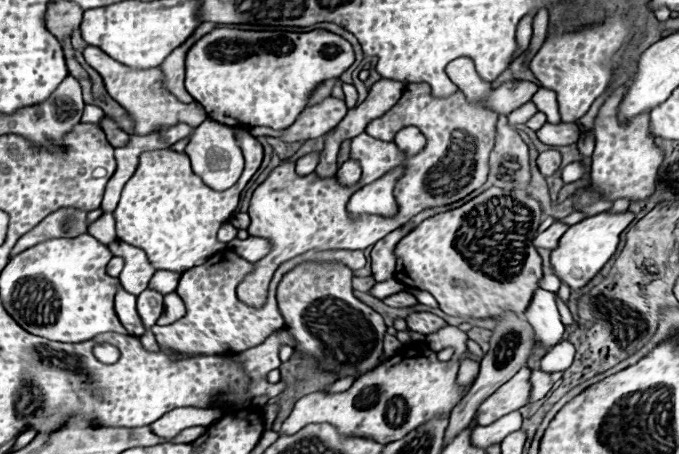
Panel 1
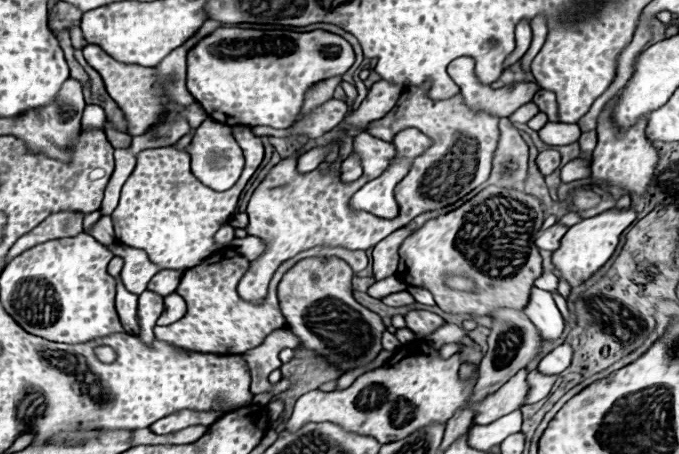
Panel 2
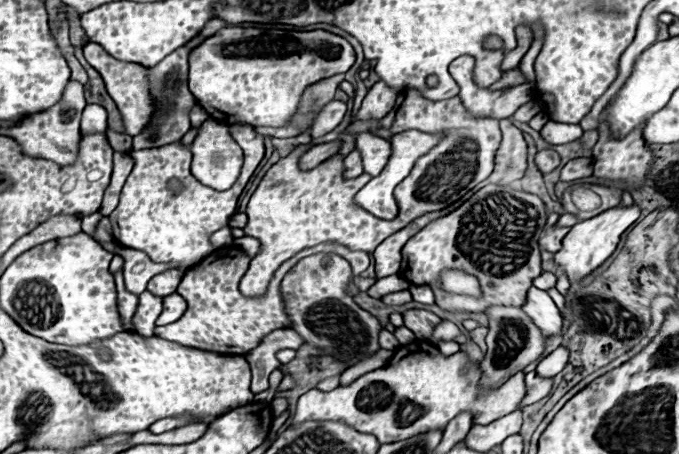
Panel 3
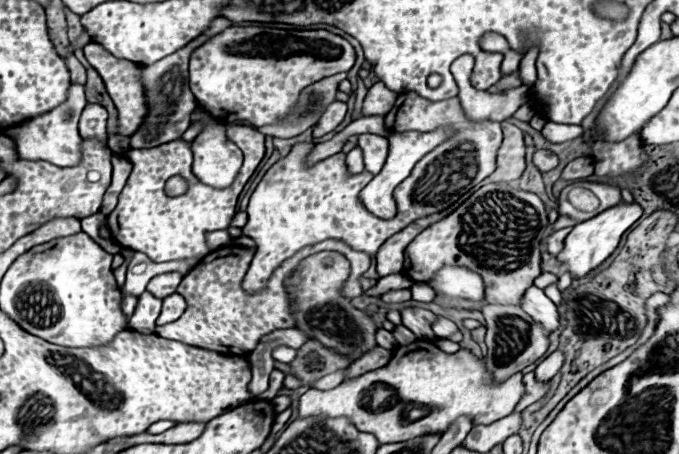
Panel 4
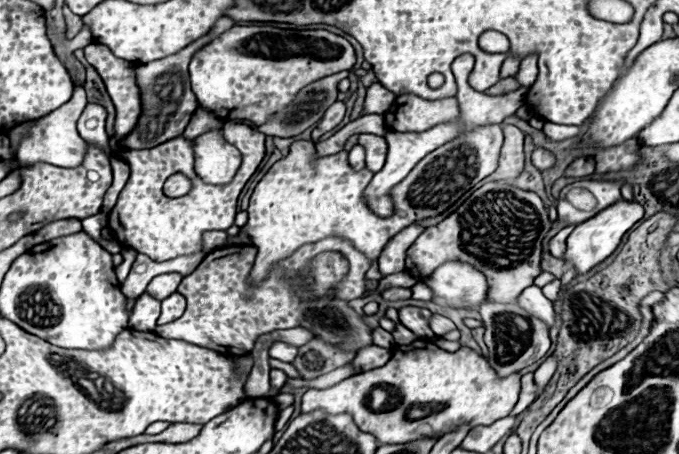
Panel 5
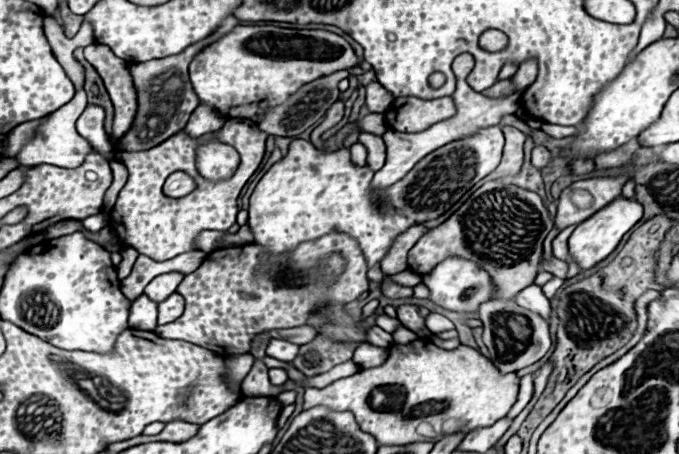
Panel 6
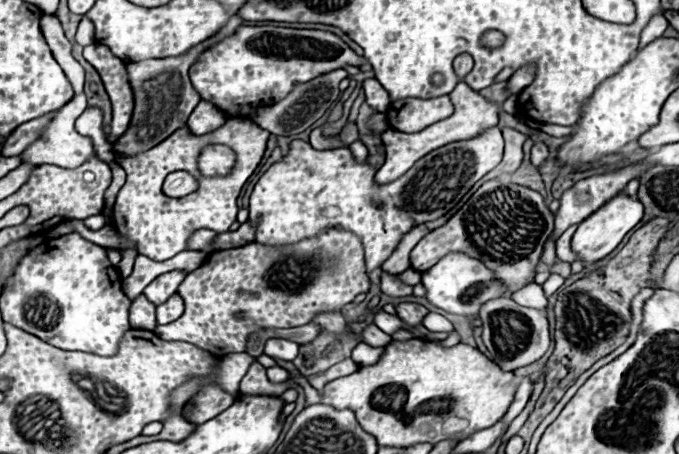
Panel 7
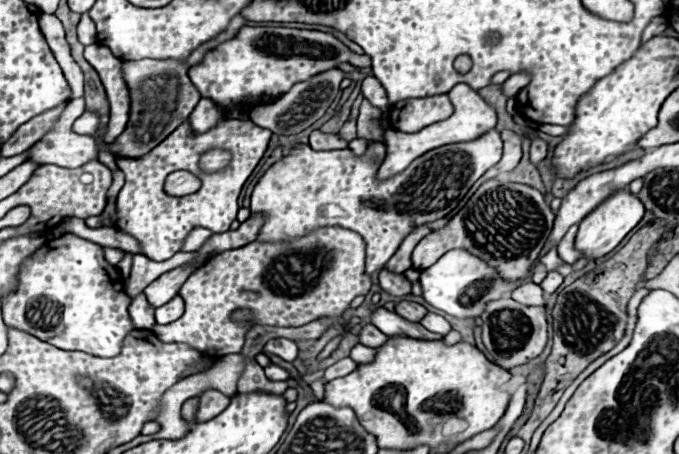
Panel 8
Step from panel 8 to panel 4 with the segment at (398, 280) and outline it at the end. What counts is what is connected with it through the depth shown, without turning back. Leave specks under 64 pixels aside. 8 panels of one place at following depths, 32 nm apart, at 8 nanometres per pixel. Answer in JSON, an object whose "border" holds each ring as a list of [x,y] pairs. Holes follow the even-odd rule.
{"border":[[[392,290],[384,294],[384,302],[388,304],[400,304],[400,302],[408,302],[410,300],[410,290]]]}

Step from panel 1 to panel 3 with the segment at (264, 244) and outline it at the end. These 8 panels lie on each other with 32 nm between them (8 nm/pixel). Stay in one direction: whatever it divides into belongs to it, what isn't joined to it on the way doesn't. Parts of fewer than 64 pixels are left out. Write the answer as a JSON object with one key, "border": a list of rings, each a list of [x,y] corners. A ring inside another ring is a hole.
{"border":[[[244,236],[244,238],[234,238],[232,246],[236,246],[238,250],[242,250],[244,254],[248,254],[250,258],[254,258],[254,256],[258,254],[258,250],[260,250],[260,242],[258,242],[256,238],[252,238],[252,236]]]}

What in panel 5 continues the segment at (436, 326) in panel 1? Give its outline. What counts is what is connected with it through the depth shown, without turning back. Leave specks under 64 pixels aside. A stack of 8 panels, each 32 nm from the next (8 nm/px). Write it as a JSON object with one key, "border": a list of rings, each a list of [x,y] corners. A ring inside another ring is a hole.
{"border":[[[416,306],[400,308],[400,322],[408,330],[412,330],[418,338],[434,338],[434,332],[430,330],[430,318],[432,312],[426,308],[416,308]]]}

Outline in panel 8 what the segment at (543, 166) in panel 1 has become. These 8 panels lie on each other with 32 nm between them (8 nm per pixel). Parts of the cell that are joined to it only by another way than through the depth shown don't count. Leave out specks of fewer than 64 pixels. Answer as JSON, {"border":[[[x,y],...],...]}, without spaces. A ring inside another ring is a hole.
{"border":[[[538,138],[532,140],[532,144],[530,144],[530,160],[532,160],[532,164],[542,162],[546,156],[548,156],[546,142],[544,140],[538,140]]]}

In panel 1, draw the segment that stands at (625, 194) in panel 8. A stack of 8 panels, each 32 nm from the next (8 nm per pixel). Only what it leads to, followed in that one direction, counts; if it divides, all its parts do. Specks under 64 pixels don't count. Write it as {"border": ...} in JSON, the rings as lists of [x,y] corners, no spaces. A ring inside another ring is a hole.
{"border":[[[602,212],[596,216],[590,216],[574,226],[570,226],[564,236],[558,242],[558,248],[552,250],[550,262],[554,268],[554,274],[566,284],[570,286],[570,290],[578,290],[582,286],[586,286],[600,270],[602,266],[614,256],[618,242],[620,242],[620,232],[634,220],[634,214],[630,212],[622,212],[622,214],[610,214],[610,212]]]}

